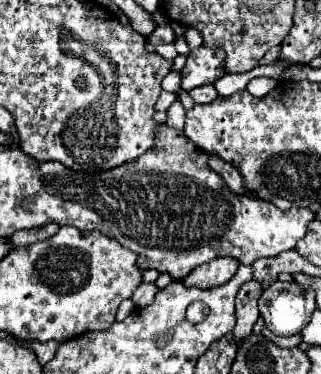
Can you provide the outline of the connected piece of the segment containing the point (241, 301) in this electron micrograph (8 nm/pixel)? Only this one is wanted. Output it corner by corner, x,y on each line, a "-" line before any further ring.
250,280
240,288
236,296
236,326
232,330
236,342
244,342
244,338
252,334
252,328
260,318
260,312
258,312
260,296
262,296
262,286
256,280

